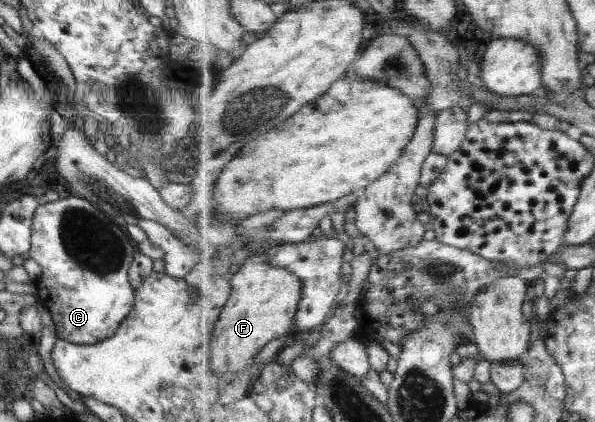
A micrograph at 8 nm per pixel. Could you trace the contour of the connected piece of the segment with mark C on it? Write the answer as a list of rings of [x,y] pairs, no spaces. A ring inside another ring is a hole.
[[[70,196],[56,202],[46,202],[34,211],[31,226],[31,245],[25,257],[36,260],[42,268],[41,276],[36,279],[39,303],[51,312],[58,340],[71,344],[98,344],[114,336],[135,301],[135,290],[130,284],[129,268],[138,243],[127,231],[126,224],[119,222],[92,205],[88,200]]]

